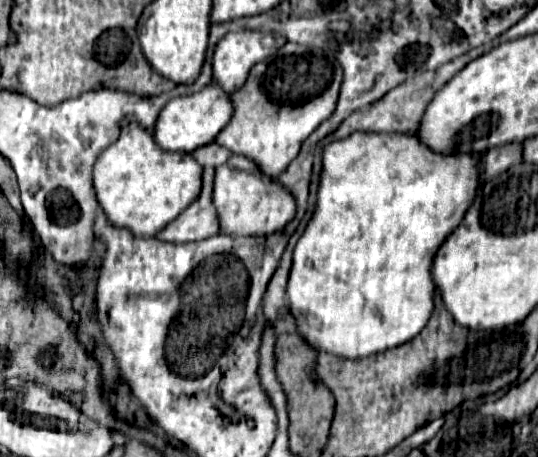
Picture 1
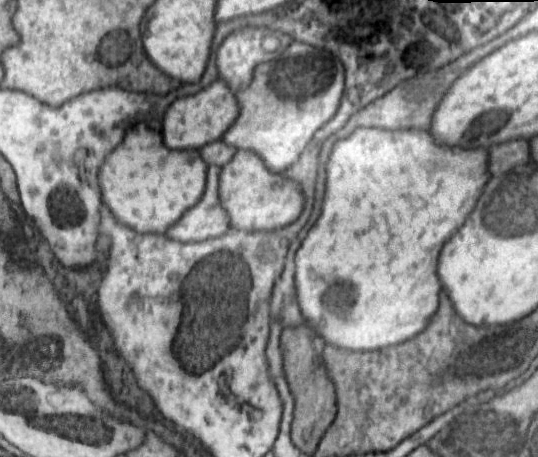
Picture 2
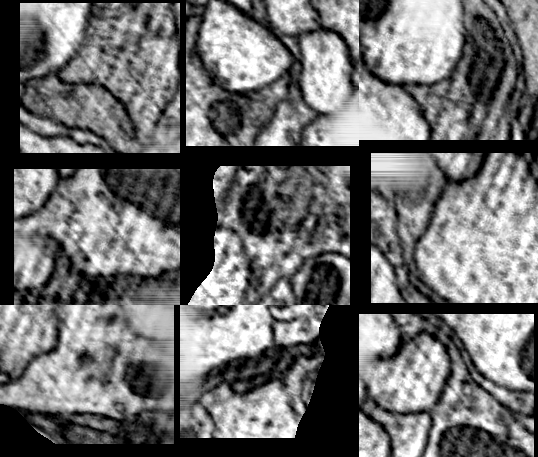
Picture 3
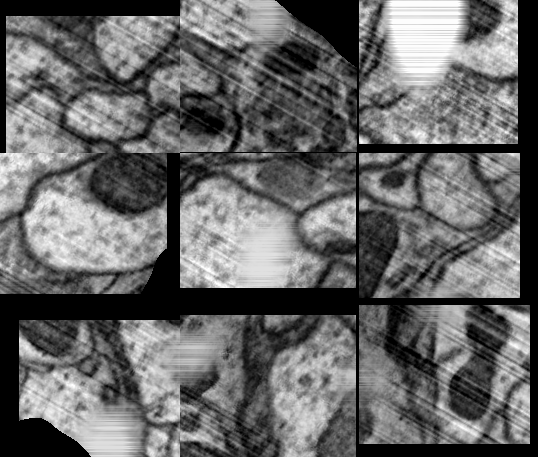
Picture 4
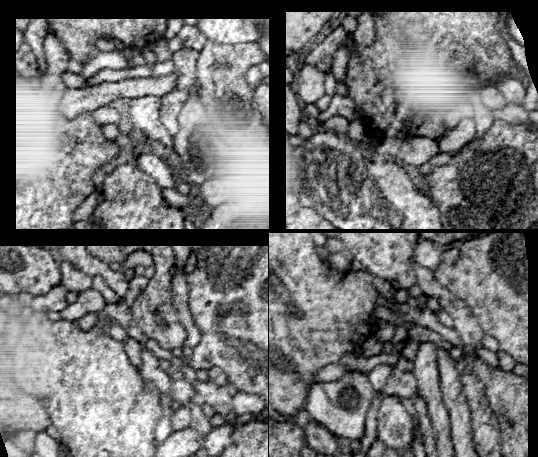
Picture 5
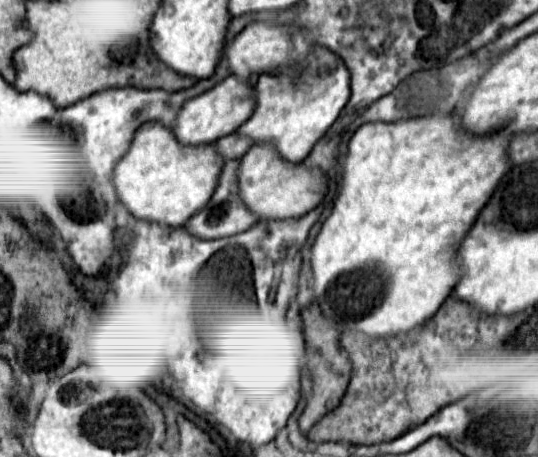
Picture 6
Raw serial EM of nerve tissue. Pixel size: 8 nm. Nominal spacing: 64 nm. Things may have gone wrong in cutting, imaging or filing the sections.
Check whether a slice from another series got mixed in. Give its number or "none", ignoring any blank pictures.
5

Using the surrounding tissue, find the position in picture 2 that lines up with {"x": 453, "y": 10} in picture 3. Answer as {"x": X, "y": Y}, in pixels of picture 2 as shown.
{"x": 537, "y": 294}

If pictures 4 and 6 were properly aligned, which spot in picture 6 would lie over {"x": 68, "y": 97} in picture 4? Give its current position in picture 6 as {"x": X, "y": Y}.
{"x": 168, "y": 119}

